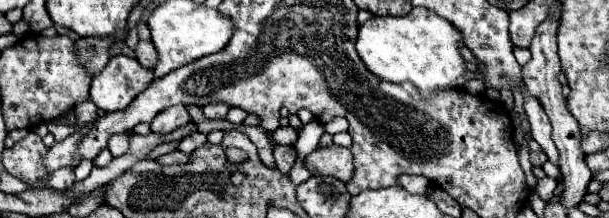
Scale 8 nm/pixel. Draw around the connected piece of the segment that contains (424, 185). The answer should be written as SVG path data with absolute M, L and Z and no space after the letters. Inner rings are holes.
M402 176L400 186L406 188L410 194L426 194L430 182L424 176Z

